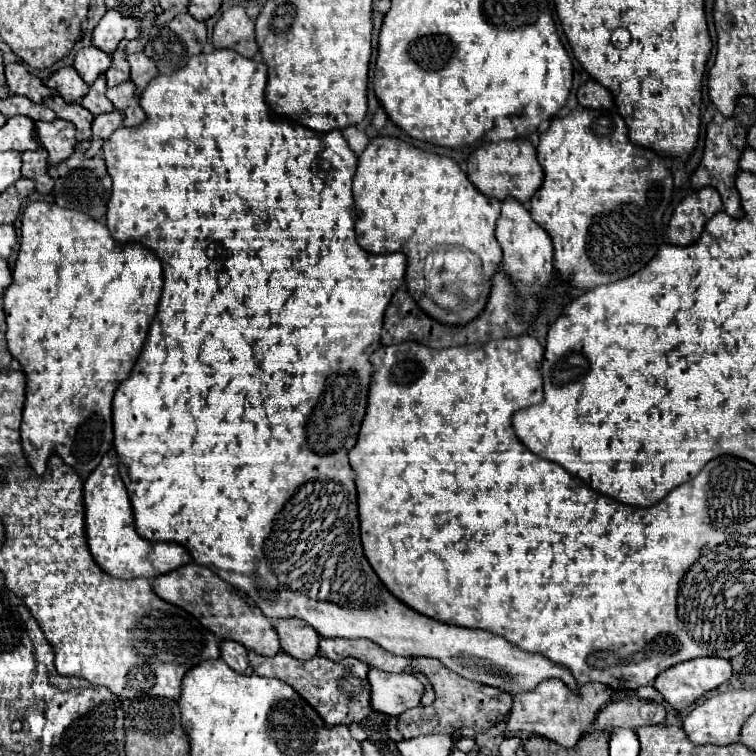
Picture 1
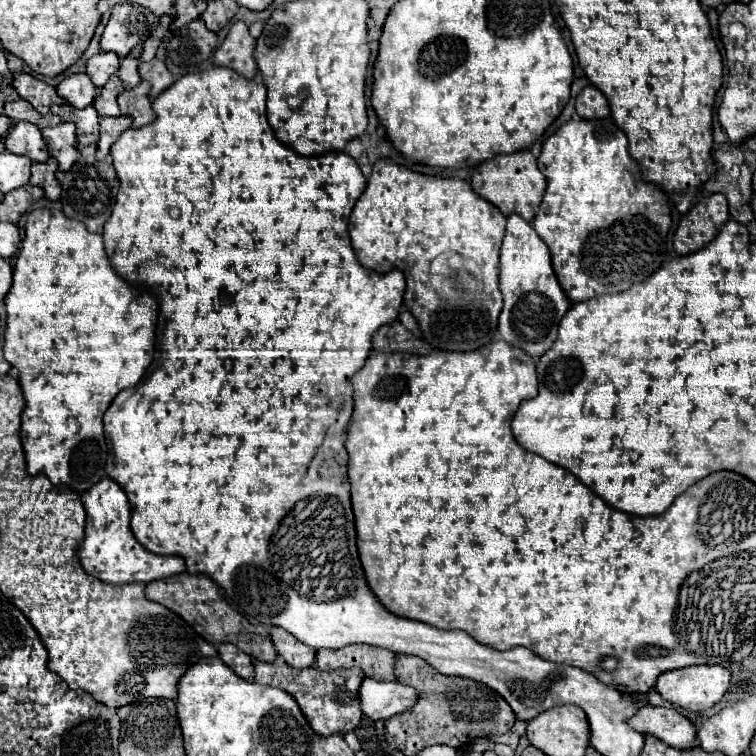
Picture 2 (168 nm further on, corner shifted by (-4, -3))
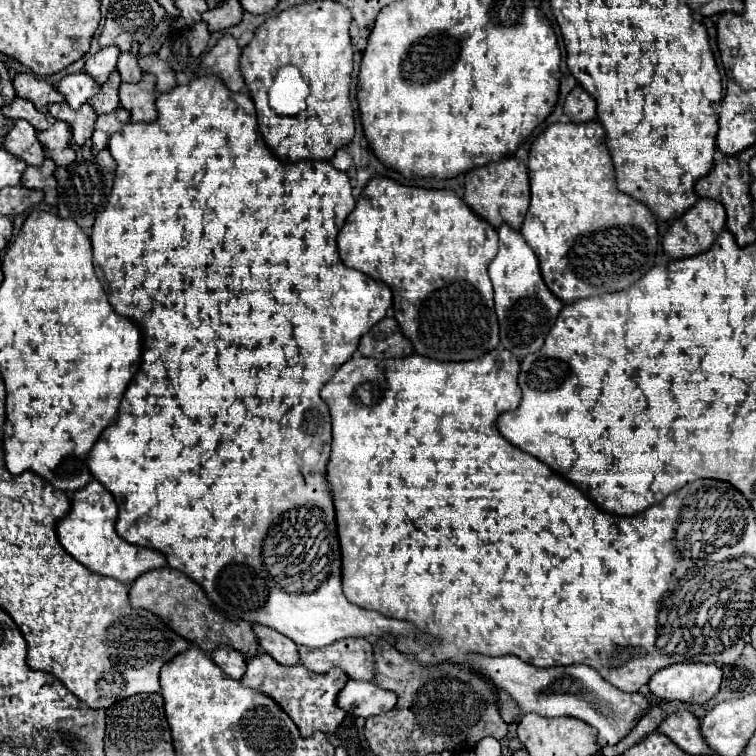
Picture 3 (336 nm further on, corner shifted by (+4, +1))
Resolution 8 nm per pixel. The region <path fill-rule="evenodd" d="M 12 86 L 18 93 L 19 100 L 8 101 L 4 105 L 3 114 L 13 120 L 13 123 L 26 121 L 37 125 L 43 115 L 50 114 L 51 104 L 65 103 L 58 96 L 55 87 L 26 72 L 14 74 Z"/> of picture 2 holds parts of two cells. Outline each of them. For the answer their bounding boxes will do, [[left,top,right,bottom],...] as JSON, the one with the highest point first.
[[12,71,65,114],[3,98,43,125]]

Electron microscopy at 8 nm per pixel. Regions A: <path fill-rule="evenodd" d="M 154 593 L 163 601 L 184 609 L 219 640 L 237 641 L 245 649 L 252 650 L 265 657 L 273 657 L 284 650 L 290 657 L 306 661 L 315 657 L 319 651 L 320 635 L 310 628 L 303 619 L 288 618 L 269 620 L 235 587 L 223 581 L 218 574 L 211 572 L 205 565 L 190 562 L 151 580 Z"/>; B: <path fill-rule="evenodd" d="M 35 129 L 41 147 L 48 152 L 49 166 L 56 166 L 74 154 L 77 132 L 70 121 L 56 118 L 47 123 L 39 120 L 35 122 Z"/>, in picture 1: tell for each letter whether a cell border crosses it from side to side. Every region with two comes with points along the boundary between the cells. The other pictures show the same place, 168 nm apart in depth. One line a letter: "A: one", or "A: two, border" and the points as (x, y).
A: two, border (271, 620), (271, 625), (277, 635), (281, 649)
B: one

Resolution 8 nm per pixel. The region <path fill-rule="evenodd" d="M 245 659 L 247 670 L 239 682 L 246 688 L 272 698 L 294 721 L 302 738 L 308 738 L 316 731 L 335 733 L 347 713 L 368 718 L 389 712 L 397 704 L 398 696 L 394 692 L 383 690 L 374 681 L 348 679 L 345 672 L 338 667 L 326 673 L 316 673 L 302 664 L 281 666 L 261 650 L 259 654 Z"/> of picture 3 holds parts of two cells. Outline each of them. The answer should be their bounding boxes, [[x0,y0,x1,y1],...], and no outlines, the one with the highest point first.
[[239,650,349,738],[337,679,398,718]]

